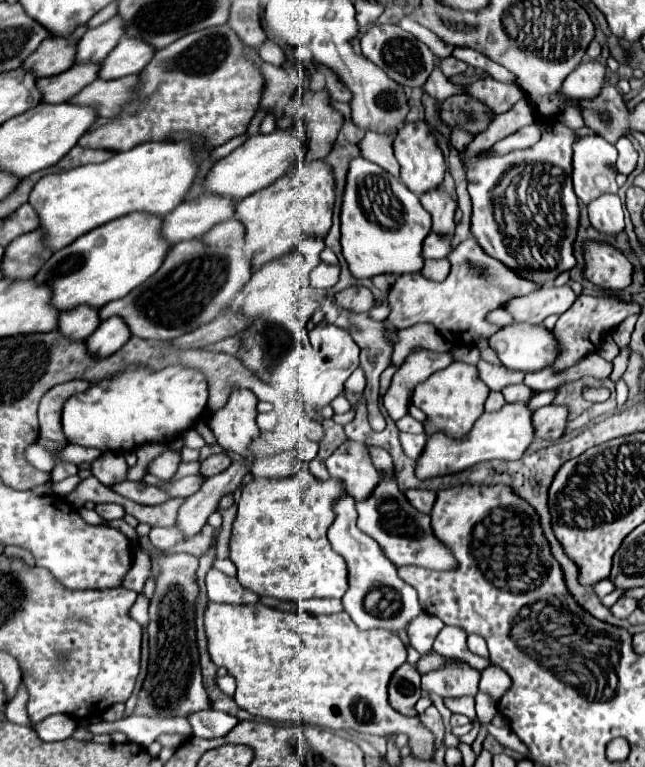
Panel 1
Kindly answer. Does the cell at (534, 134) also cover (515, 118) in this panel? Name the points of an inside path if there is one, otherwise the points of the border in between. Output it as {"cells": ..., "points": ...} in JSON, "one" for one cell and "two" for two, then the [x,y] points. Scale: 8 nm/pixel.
{"cells":"two","points":[[487,150],[492,148],[497,142],[503,140],[504,138],[507,138],[508,136],[511,136],[512,134],[515,134],[523,127],[535,123]]}

